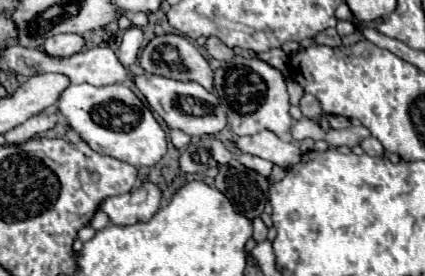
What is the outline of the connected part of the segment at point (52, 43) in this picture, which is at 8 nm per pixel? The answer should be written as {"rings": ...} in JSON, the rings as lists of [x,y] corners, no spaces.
{"rings":[[[57,34],[57,36],[47,38],[47,42],[43,44],[45,52],[55,58],[73,56],[73,54],[81,52],[83,46],[85,46],[85,40],[79,34]]]}

